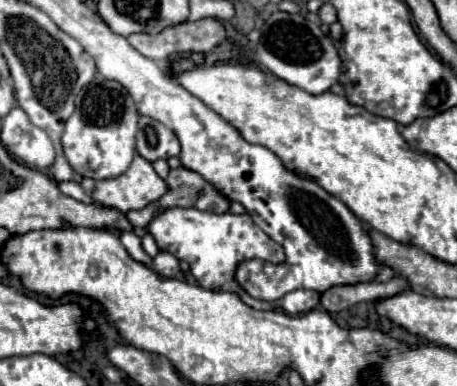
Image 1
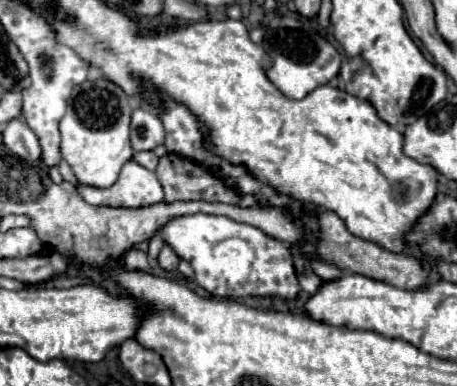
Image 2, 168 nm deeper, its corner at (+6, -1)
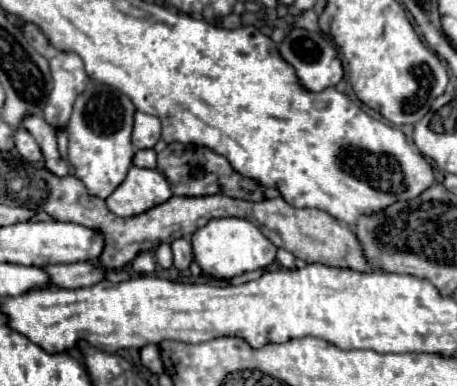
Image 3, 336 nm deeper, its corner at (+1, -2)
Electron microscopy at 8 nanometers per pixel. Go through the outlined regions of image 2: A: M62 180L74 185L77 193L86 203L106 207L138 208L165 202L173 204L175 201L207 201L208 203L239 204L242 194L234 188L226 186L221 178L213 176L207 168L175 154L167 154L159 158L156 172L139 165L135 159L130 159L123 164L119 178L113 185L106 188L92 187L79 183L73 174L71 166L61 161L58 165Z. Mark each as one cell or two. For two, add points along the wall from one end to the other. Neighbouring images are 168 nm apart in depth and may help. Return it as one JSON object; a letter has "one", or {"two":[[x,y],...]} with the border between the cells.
{"A":{"two":[[156,172],[155,176],[163,190],[164,201]]}}

